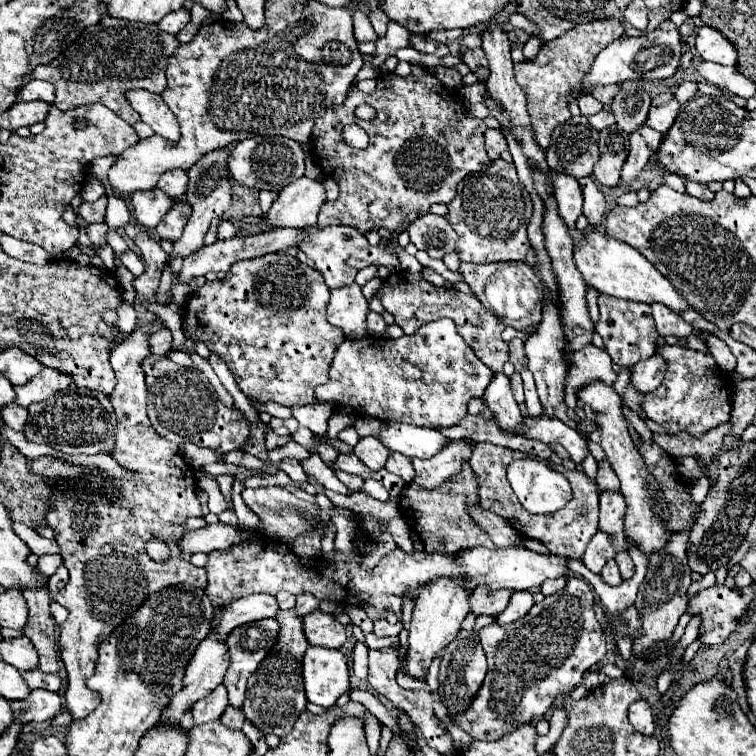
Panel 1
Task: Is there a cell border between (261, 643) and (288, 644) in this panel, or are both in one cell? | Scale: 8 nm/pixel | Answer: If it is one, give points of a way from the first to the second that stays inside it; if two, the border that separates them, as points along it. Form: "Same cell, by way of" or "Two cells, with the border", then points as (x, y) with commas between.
Two cells, with the border (242, 707), (249, 677), (259, 668), (259, 665), (277, 644), (282, 624), (276, 618)

